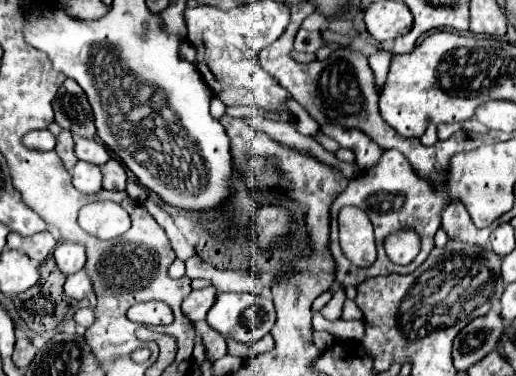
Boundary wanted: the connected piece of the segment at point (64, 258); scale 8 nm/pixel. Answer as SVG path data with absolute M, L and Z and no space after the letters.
M63 241L55 247L53 257L57 261L57 267L65 273L71 275L79 269L83 269L85 265L85 247L79 243L71 243L71 241Z

